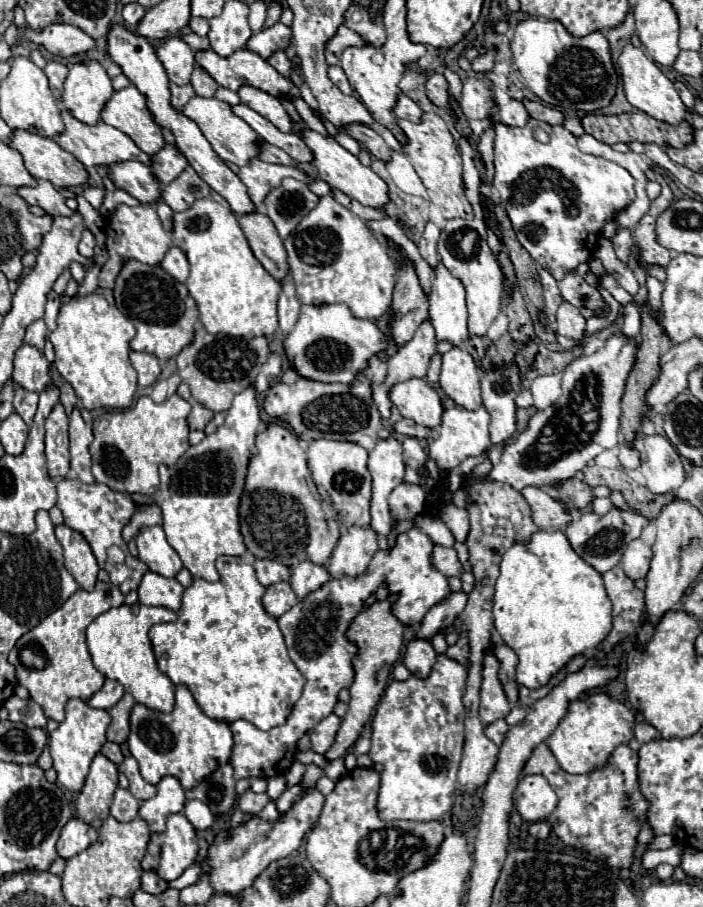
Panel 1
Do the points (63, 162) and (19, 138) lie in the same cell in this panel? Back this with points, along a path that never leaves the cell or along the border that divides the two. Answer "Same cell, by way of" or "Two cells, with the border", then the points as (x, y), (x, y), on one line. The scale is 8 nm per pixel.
Same cell, by way of (41, 159)

